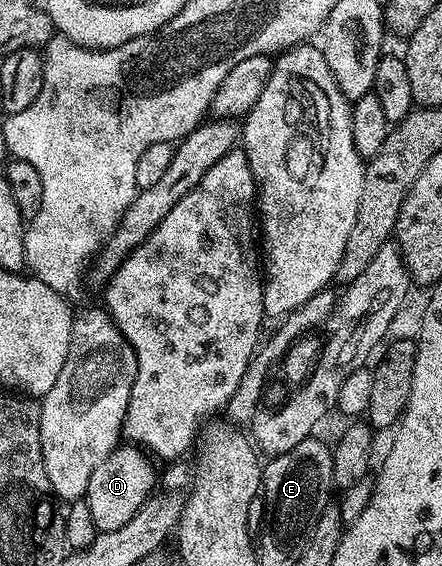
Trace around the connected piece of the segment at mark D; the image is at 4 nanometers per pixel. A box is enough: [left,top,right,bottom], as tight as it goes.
[83,444,159,532]

